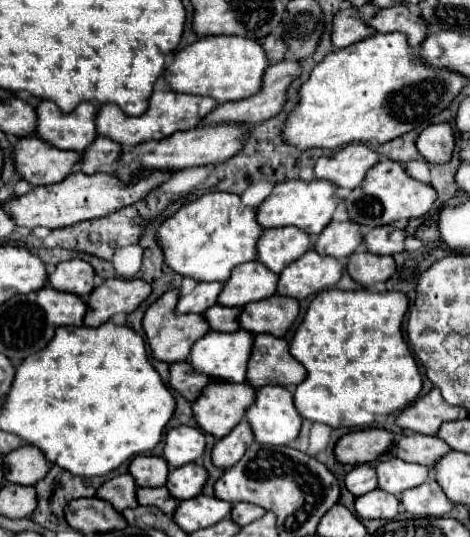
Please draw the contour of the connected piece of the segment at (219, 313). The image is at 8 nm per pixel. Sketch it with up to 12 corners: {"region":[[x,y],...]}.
{"region":[[214,305],[204,311],[210,329],[240,329],[238,307]]}

